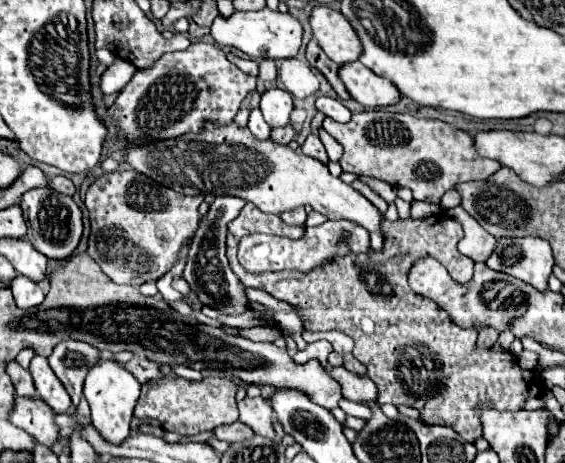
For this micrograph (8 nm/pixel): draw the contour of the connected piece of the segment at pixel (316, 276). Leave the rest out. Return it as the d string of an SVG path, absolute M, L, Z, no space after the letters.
M246 202L240 216L228 226L228 262L244 286L262 288L274 298L294 304L306 312L306 330L342 330L354 342L354 356L368 368L368 376L378 386L378 404L406 404L422 412L428 424L454 428L466 442L482 436L480 406L490 402L496 410L520 410L528 398L528 380L510 352L474 350L476 330L462 330L436 303L410 290L408 272L420 256L436 258L448 274L464 284L472 278L474 262L456 248L462 228L446 214L420 220L384 220L384 250L348 254L336 264L314 268L312 272L250 274L236 260L238 242L256 232L300 238L304 228L288 226L276 214L264 214Z

